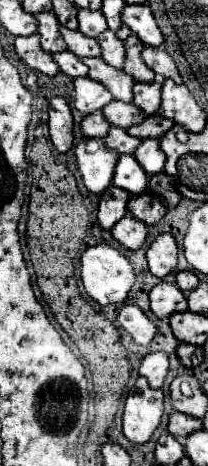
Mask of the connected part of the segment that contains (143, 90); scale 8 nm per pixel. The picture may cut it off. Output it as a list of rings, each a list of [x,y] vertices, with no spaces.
[[[134,83],[134,105],[138,105],[146,115],[154,115],[162,103],[162,85],[152,83]]]

